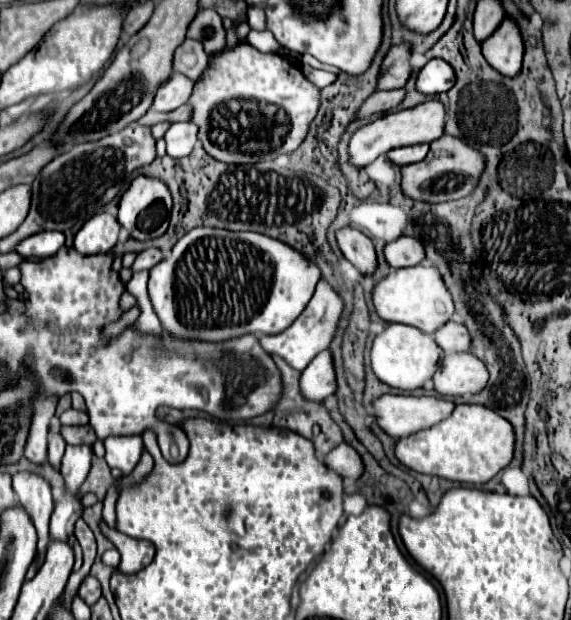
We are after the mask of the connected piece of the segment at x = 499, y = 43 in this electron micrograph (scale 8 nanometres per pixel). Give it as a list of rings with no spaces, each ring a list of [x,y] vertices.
[[[511,16],[499,24],[491,38],[481,42],[483,56],[503,76],[515,76],[521,70],[523,38],[517,22]]]

